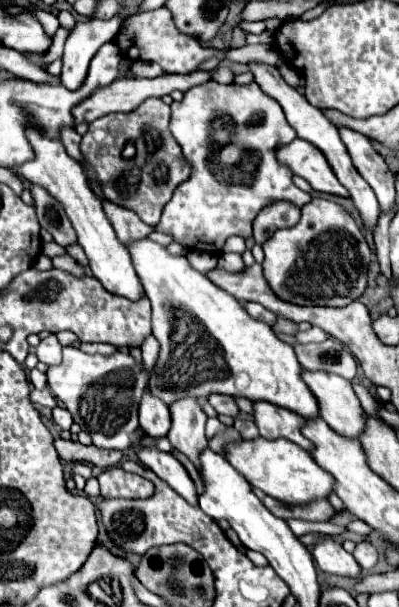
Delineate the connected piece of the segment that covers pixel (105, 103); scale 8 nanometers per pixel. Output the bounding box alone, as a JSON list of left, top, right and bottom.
[74,69,212,123]

